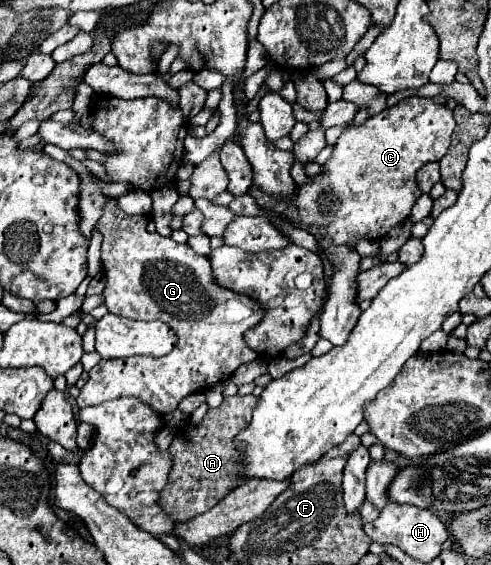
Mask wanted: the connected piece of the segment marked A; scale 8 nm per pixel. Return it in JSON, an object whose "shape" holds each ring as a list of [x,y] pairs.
{"shape":[[[255,395],[225,397],[219,407],[207,411],[201,425],[193,427],[191,423],[183,423],[179,427],[169,447],[173,455],[173,471],[169,473],[165,491],[161,491],[161,507],[167,511],[167,515],[171,515],[175,523],[193,519],[195,515],[209,511],[241,483],[241,479],[237,477],[239,451],[233,449],[233,437],[249,423],[255,405]]]}

